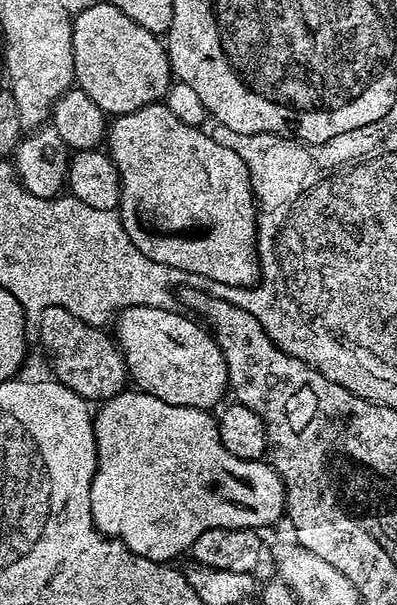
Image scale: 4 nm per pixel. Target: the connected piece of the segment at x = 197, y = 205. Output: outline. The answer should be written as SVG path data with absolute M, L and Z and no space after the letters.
M163 102L152 103L150 106L143 106L142 109L131 111L125 115L115 116L111 120L106 131L106 147L110 152L112 160L116 162L116 168L120 174L120 205L118 214L121 225L126 229L130 241L140 248L140 252L150 257L156 263L169 268L177 273L185 271L188 275L201 275L209 279L212 285L221 283L227 287L255 287L262 278L260 257L256 247L256 229L258 226L258 204L252 186L252 172L249 164L232 147L219 143L212 135L207 135L207 130L199 127L186 125L186 121L178 121L174 111L169 109Z

